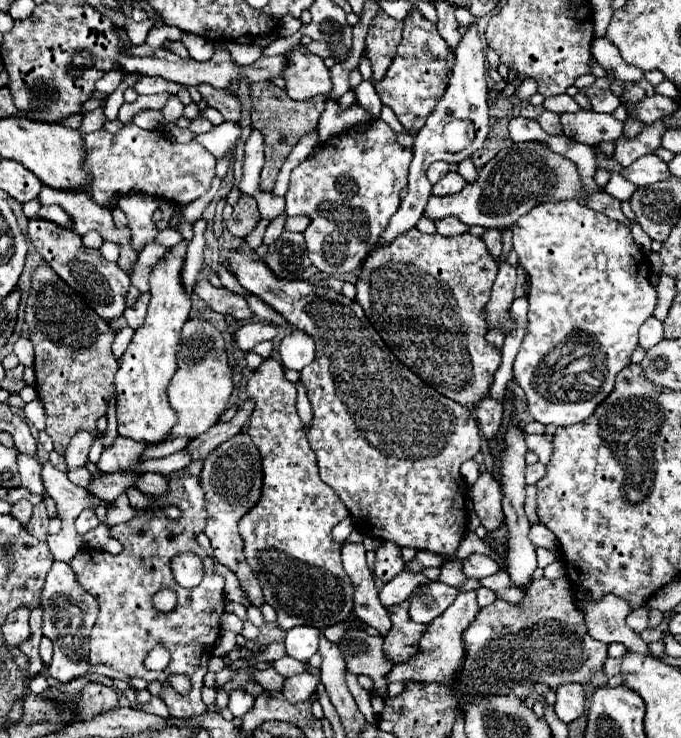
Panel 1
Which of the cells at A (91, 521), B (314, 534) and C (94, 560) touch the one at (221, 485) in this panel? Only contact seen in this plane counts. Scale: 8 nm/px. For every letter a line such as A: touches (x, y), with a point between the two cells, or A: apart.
A: apart
B: touches (246, 513)
C: touches (204, 502)

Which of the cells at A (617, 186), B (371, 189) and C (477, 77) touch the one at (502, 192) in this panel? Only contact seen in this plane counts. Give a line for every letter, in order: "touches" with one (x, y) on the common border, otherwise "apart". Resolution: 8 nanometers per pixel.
A: touches (611, 195)
B: apart
C: touches (426, 204)

